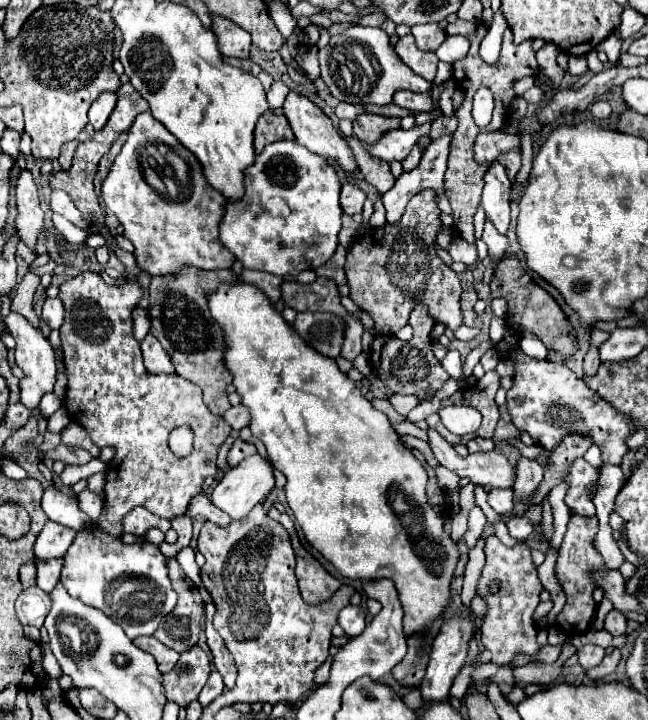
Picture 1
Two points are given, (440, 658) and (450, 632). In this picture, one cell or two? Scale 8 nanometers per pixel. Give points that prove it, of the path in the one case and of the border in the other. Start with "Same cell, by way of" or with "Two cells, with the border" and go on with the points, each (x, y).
Same cell, by way of (454, 646)

